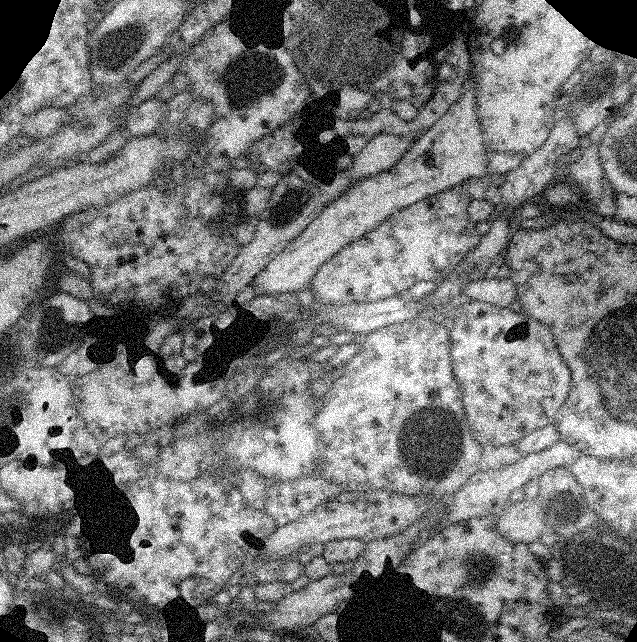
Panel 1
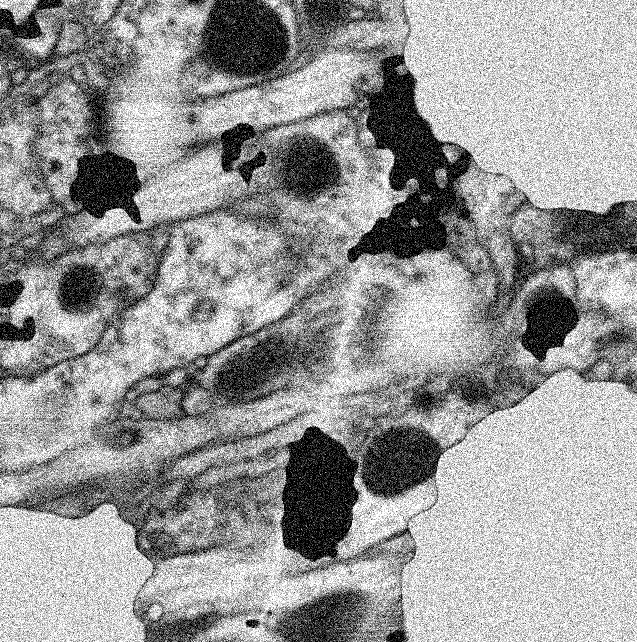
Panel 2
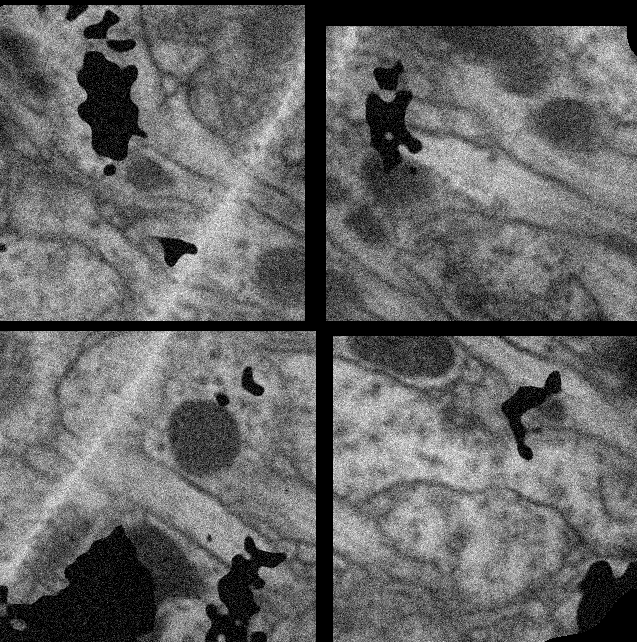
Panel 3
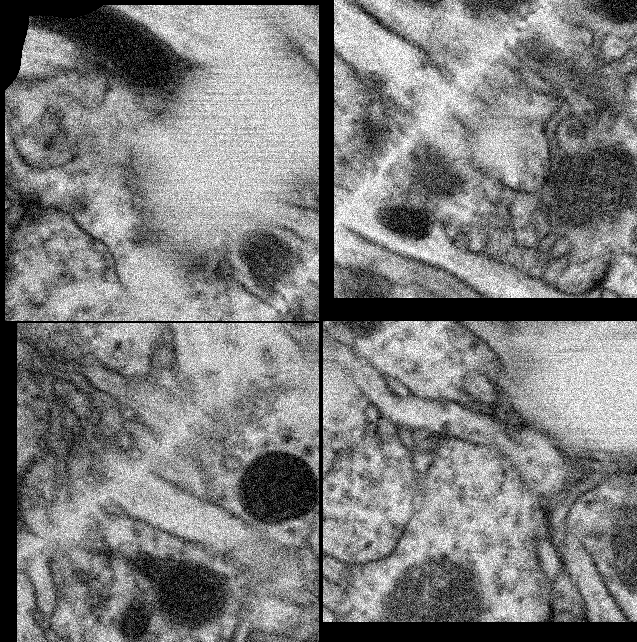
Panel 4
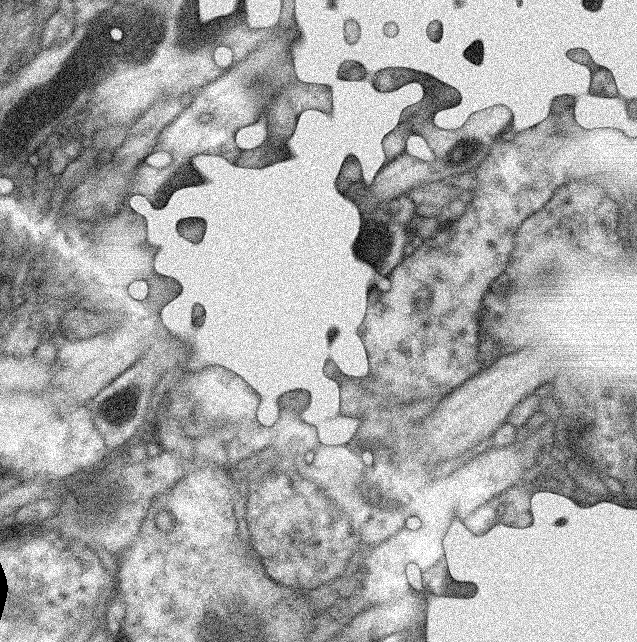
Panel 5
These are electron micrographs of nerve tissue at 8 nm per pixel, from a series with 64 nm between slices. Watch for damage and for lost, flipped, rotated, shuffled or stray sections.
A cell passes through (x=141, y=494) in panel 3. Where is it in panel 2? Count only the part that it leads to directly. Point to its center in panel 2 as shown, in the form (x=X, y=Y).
(x=335, y=77)

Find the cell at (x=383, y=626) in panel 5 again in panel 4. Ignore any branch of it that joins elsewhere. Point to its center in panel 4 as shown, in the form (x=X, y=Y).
(x=273, y=614)

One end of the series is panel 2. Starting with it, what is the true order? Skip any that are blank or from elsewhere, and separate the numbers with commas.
2, 5, 3, 4, 1

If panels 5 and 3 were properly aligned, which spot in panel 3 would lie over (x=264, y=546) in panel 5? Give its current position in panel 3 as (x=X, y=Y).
(x=85, y=365)

